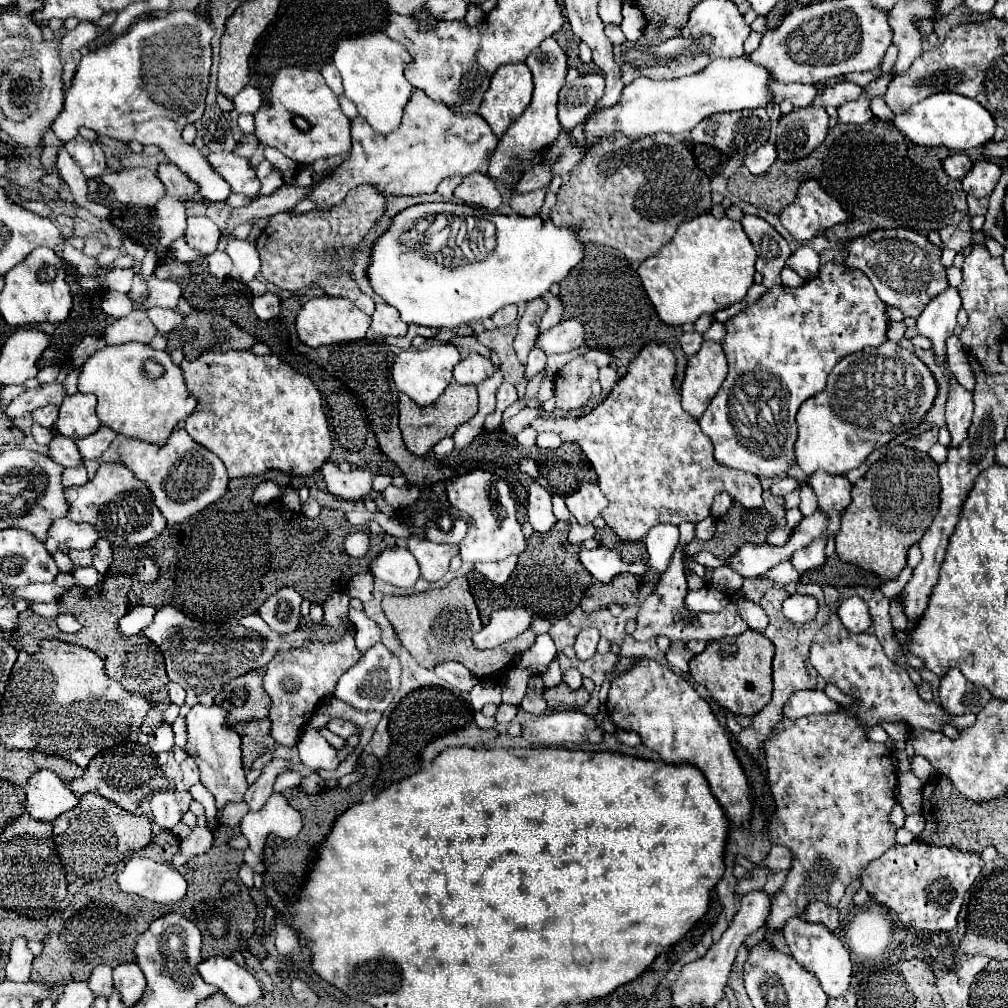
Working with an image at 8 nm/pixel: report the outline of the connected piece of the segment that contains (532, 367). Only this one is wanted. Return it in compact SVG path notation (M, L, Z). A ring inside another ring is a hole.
M534 345L528 353L528 365L526 365L526 373L524 373L526 381L530 381L538 371L542 371L544 365L546 365L546 353Z

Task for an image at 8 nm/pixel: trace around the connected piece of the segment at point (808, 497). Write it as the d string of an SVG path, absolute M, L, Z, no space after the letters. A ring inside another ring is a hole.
M802 487L802 491L800 491L800 505L798 505L798 509L800 509L800 513L804 515L804 517L808 517L808 515L812 515L812 513L816 513L816 509L818 509L818 503L816 503L816 495L812 493L812 489L810 487Z

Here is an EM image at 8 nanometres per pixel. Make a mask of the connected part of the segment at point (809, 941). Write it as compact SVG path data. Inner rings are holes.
M792 917L784 927L784 939L792 951L792 957L810 973L816 975L820 987L828 997L842 997L848 993L850 977L852 977L852 961L850 953L844 949L842 941L830 933L824 925L808 923L802 917Z

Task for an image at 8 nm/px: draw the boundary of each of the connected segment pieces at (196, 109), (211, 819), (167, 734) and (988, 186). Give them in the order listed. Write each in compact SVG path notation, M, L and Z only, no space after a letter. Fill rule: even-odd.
M176 9L170 11L166 17L138 19L128 33L114 37L108 45L102 45L100 49L90 51L80 59L72 87L66 91L64 109L52 123L54 135L62 143L68 143L78 135L80 127L88 127L100 135L118 139L122 143L138 141L142 145L158 145L166 159L198 185L198 191L206 201L228 199L230 185L212 169L202 151L198 151L194 145L184 143L182 139L184 125L196 123L204 113L204 99L212 65L212 37L212 21L192 9Z
M199 783L198 785L194 785L190 789L191 795L194 797L194 800L201 803L205 810L205 815L207 819L207 824L210 830L213 832L219 826L219 823L216 819L217 807L215 805L215 799L213 795Z
M163 723L156 729L150 743L155 754L169 752L174 746L174 733L171 725Z
M978 161L962 179L962 189L974 197L988 197L1000 179L1000 165L992 161Z

